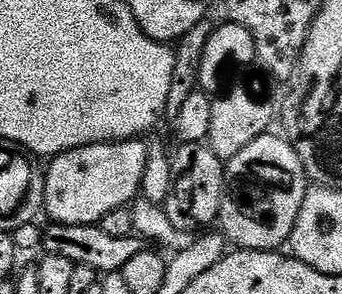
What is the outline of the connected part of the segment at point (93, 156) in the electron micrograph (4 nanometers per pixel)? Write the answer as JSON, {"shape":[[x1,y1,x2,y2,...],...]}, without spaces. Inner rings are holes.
{"shape":[[144,141,96,142,90,146,71,148,48,159,49,167,43,170,45,180,45,208,48,221,53,224,101,223,107,212,129,206,132,198,145,182,145,169,149,166,149,150]]}

